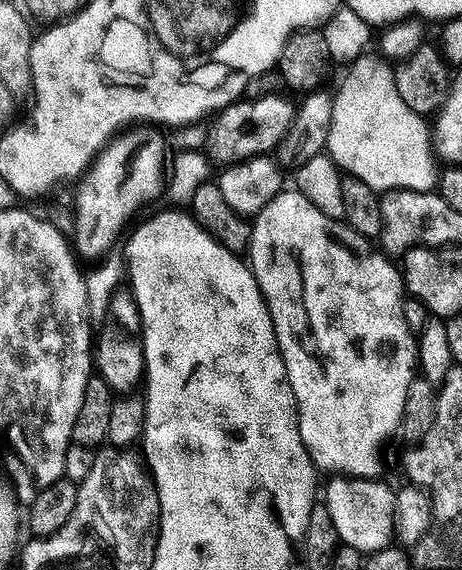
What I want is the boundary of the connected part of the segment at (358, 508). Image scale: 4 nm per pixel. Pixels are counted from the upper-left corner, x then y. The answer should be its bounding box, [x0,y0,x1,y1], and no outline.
[322,474,393,554]

